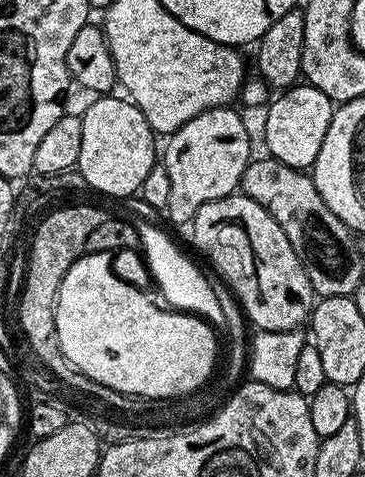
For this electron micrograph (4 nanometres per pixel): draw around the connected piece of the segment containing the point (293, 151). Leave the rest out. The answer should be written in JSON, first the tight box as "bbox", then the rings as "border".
{"bbox":[263,83,334,170],"border":[[[297,83],[291,89],[283,90],[277,97],[280,98],[277,101],[275,98],[263,114],[267,156],[295,169],[311,170],[318,159],[318,151],[322,151],[322,139],[326,139],[334,103],[326,95],[322,95],[322,91],[307,83]]]}

